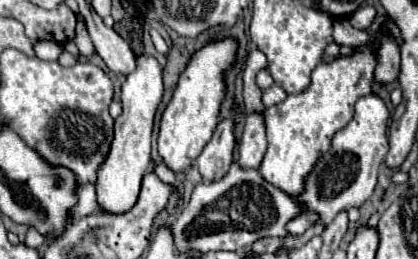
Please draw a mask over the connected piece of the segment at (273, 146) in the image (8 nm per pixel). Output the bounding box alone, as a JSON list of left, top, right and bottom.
[258,38,378,196]

